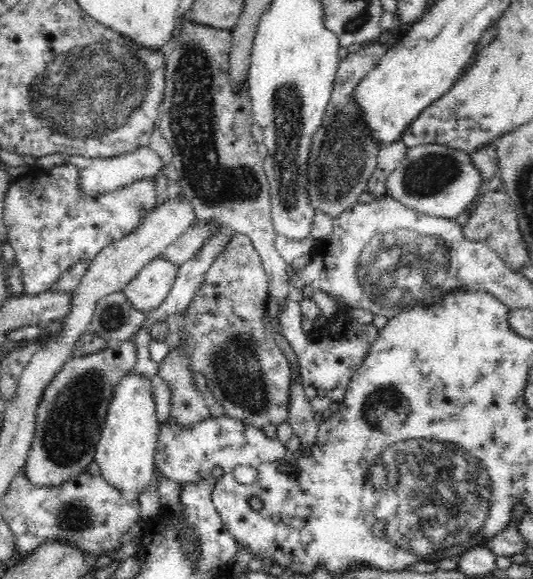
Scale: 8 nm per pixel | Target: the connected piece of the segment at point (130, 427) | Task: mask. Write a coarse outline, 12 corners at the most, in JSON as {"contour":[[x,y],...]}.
{"contour":[[131,371],[95,461],[129,497],[154,479],[159,420],[151,378]]}

